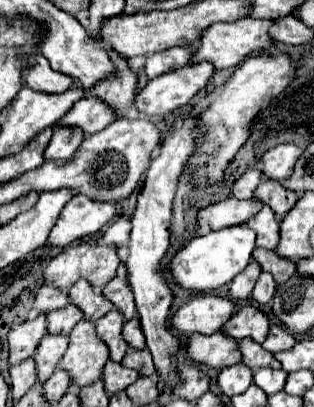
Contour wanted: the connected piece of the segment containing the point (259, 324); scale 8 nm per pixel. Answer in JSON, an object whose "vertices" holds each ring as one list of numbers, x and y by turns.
{"vertices":[[243,306,229,318,229,322,221,328,221,332,235,340,251,338,253,342,263,344,269,334,269,318,253,306]]}

